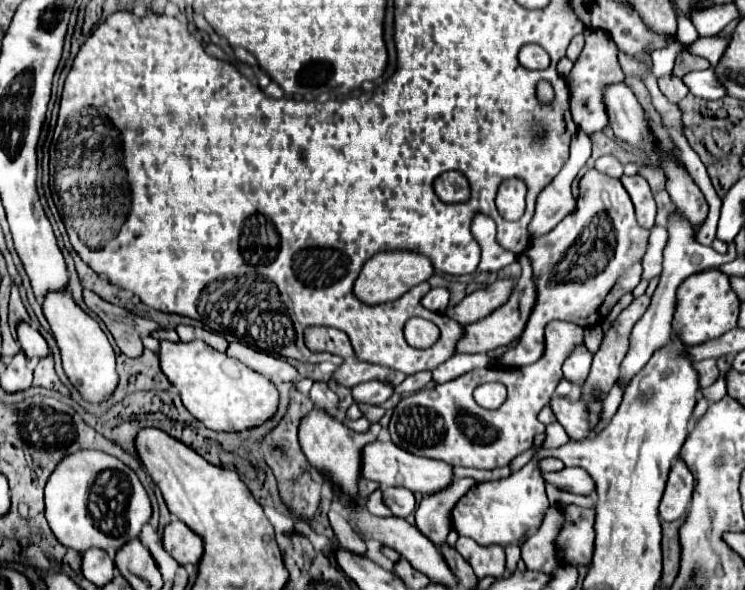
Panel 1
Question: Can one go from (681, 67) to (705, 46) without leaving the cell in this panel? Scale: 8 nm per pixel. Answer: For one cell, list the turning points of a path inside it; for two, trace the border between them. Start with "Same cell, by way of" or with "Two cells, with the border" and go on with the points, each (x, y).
Two cells, with the border (688, 48), (689, 52), (699, 55), (700, 57), (705, 57), (711, 63), (712, 67)

